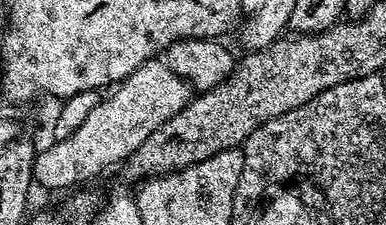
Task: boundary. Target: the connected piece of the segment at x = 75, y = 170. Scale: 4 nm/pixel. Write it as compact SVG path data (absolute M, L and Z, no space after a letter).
M162 58L144 62L115 92L115 96L106 96L86 110L86 117L70 137L54 140L37 153L34 179L38 188L74 188L96 179L113 164L121 165L130 159L140 142L148 139L148 134L180 114L192 98L190 83L177 76Z

